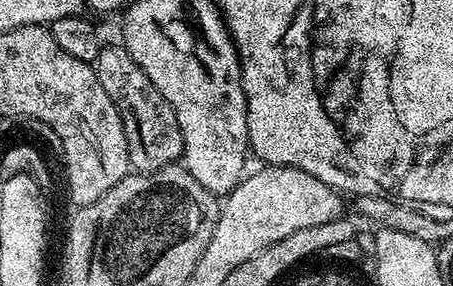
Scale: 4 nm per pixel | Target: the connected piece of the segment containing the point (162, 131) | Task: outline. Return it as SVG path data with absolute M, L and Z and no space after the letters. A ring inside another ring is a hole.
M107 43L93 65L96 78L100 78L100 86L104 86L104 94L112 98L122 119L131 169L135 173L155 172L169 164L179 163L182 158L180 122L176 122L176 114L172 106L168 106L164 94L152 86L152 78L136 66L136 58L132 58L121 43Z

